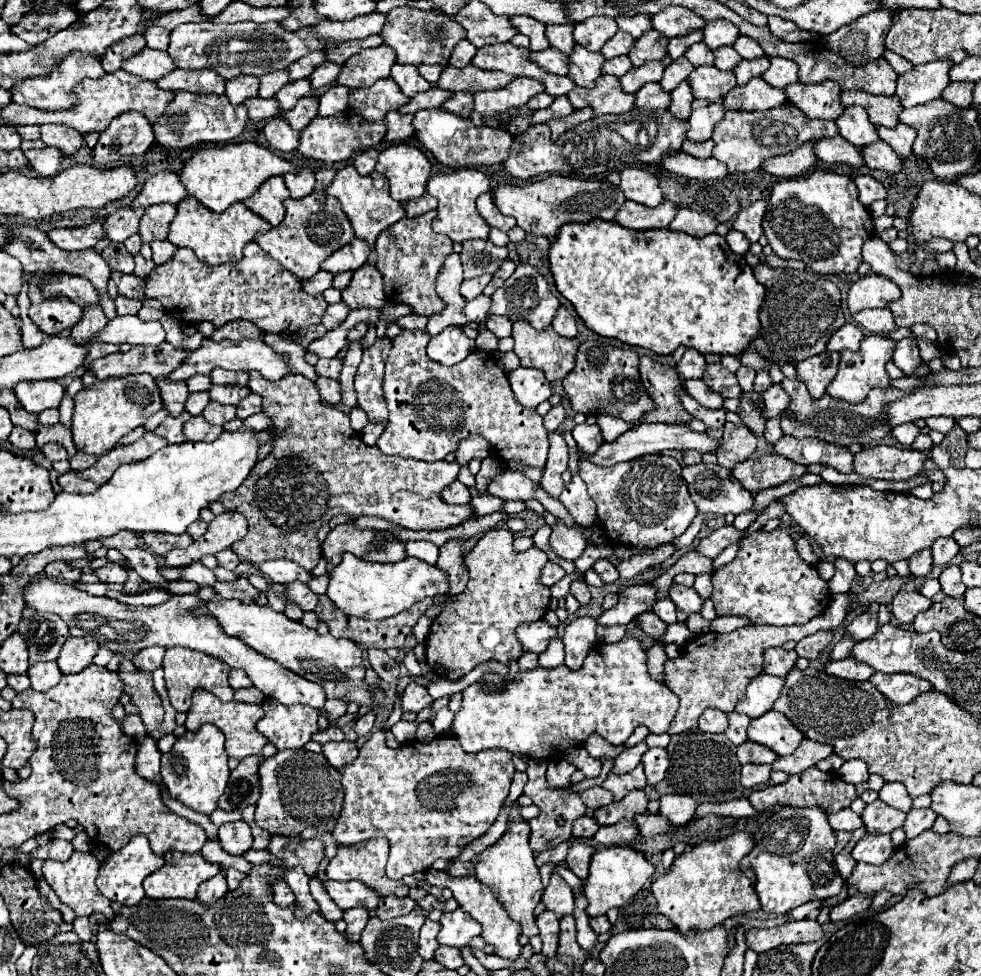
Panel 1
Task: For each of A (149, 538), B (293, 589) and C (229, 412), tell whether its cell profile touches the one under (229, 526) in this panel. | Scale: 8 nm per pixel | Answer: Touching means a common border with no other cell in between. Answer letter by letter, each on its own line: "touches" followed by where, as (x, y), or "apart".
A: touches (178, 548)
B: apart
C: apart

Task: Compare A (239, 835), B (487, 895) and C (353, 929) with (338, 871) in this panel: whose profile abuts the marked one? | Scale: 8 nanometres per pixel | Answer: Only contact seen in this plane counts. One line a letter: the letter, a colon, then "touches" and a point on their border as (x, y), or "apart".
A: apart
B: apart
C: apart

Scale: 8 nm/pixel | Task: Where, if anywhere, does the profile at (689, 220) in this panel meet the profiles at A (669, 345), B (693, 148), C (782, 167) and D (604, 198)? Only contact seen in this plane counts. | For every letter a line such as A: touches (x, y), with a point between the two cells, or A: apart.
A: touches (689, 233)
B: apart
C: apart
D: apart

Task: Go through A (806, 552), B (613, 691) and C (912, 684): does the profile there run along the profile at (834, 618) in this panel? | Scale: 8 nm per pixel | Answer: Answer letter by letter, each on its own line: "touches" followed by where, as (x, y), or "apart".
A: apart
B: touches (677, 706)
C: apart

